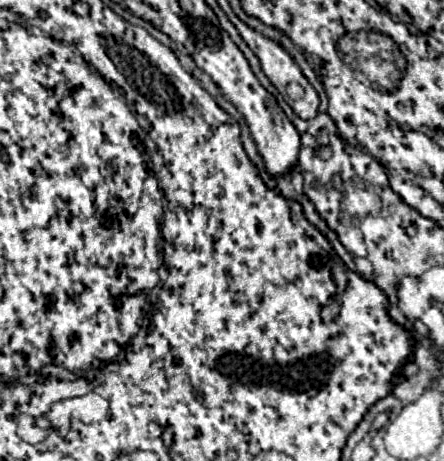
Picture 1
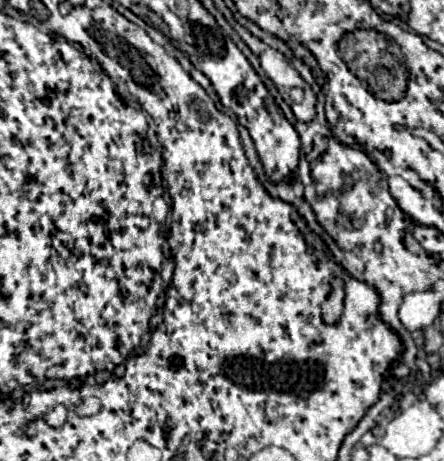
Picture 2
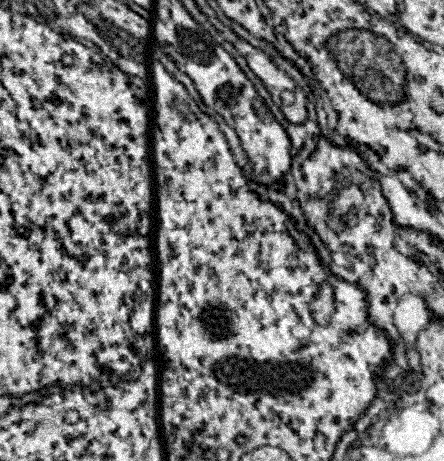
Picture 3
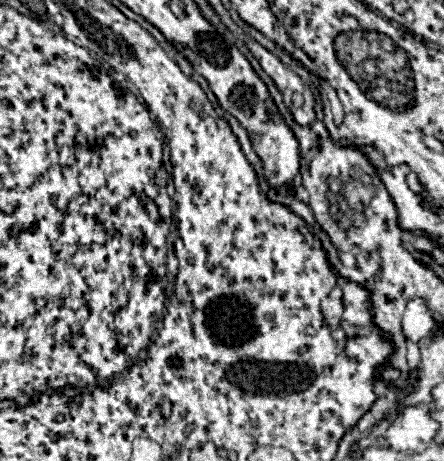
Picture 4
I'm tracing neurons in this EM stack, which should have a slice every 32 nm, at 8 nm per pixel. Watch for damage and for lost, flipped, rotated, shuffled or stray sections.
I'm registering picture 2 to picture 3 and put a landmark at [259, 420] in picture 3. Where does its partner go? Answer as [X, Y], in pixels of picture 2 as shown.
[264, 420]

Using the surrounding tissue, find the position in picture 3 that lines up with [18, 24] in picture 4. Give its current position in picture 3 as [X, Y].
[25, 24]

